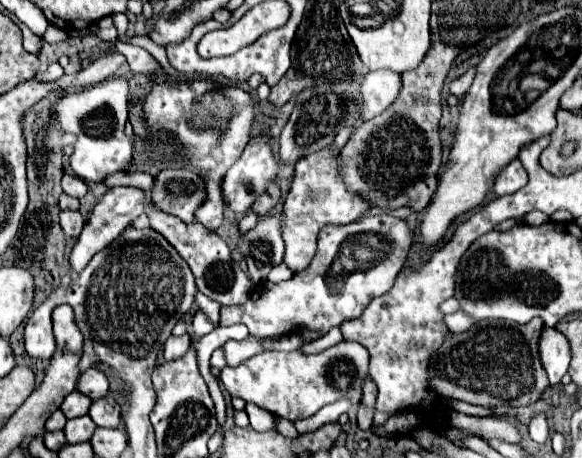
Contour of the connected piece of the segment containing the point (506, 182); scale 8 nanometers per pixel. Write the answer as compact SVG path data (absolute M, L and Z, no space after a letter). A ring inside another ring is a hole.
M520 159L510 161L504 171L500 171L494 179L494 193L496 195L510 195L516 193L520 187L524 187L528 183L528 175L520 163Z

